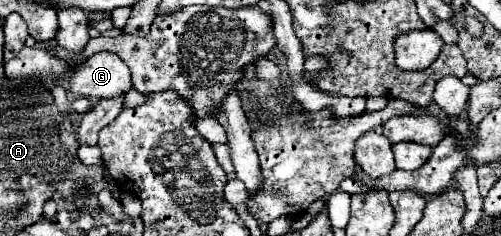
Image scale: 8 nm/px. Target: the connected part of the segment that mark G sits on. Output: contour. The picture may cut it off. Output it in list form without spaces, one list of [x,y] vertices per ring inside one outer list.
[[[112,52],[94,54],[76,66],[70,76],[70,88],[76,96],[88,98],[114,98],[126,96],[134,84],[130,68]]]

